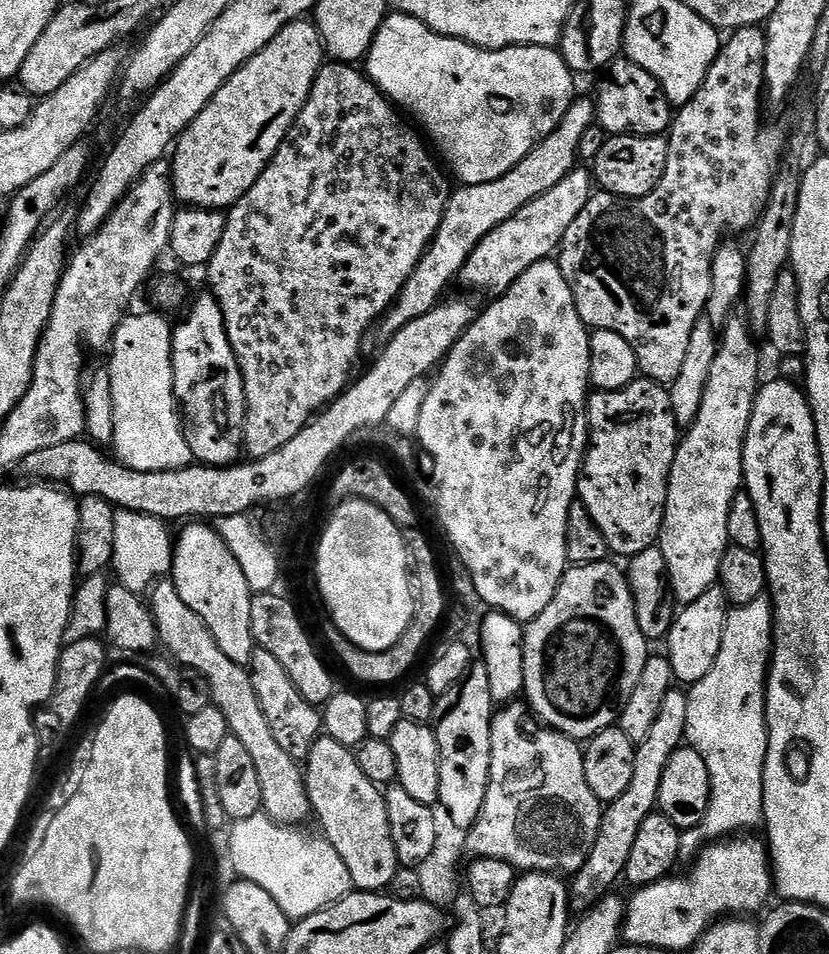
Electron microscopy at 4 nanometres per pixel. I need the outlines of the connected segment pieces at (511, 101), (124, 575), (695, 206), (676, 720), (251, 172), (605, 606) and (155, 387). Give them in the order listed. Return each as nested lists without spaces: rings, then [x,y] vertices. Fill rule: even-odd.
[[[393,11],[384,17],[380,29],[377,30],[376,37],[366,55],[366,75],[397,109],[403,110],[409,117],[413,116],[422,127],[428,131],[427,139],[434,145],[435,151],[442,157],[443,163],[450,169],[451,175],[460,179],[461,185],[485,184],[486,182],[494,182],[498,178],[502,178],[502,174],[509,172],[514,166],[518,166],[518,162],[522,162],[526,158],[526,154],[530,154],[530,150],[534,150],[537,144],[540,144],[548,135],[558,126],[558,122],[562,122],[562,118],[566,114],[566,110],[572,105],[574,97],[577,95],[576,84],[574,81],[574,73],[566,66],[563,56],[555,47],[539,48],[538,46],[521,46],[518,48],[475,48],[474,45],[468,44],[465,40],[455,40],[449,36],[439,36],[434,30],[430,30],[430,26],[426,26],[418,18],[406,15],[405,12]]]
[[[117,511],[114,518],[114,558],[111,571],[116,571],[118,584],[131,594],[143,597],[151,593],[152,585],[163,580],[172,571],[174,540],[168,537],[169,525],[165,521],[141,512]]]
[[[759,27],[738,28],[723,41],[698,94],[679,105],[667,133],[666,170],[658,186],[637,200],[623,200],[600,190],[574,218],[558,249],[558,263],[589,329],[614,330],[630,342],[636,367],[647,379],[671,386],[682,370],[690,334],[706,312],[712,259],[727,232],[755,229],[772,193],[772,183],[786,152],[786,132],[756,125],[756,103],[762,100],[764,38]]]
[[[673,690],[666,694],[661,708],[658,709],[658,719],[650,729],[646,742],[636,745],[634,775],[630,777],[630,786],[626,786],[622,798],[611,801],[603,809],[598,826],[598,838],[593,842],[586,862],[570,880],[570,908],[573,913],[587,913],[595,906],[596,901],[615,889],[612,887],[615,886],[616,879],[619,881],[624,875],[626,861],[630,858],[630,849],[634,846],[634,838],[638,838],[642,822],[646,822],[646,818],[650,818],[653,812],[657,811],[662,774],[672,755],[685,743],[688,693],[680,691]]]
[[[308,18],[288,24],[263,50],[254,54],[254,58],[250,58],[221,86],[206,110],[202,110],[202,114],[194,118],[194,122],[176,141],[170,156],[175,199],[189,208],[217,210],[227,210],[238,203],[250,190],[250,186],[258,182],[258,178],[274,158],[278,146],[282,146],[325,63],[326,51],[320,32]]]
[[[612,562],[595,564],[594,566],[582,566],[581,568],[572,566],[565,572],[550,606],[538,614],[524,629],[524,690],[526,703],[533,713],[547,727],[561,732],[563,736],[568,736],[577,742],[587,742],[592,737],[597,736],[602,730],[613,727],[620,719],[620,712],[630,702],[630,694],[634,694],[634,686],[638,686],[638,678],[642,678],[642,670],[646,667],[650,655],[650,642],[642,634],[638,626],[638,614],[634,606],[632,597],[632,587],[628,585],[628,578],[623,567],[615,568]]]
[[[151,310],[152,312],[140,312],[137,316],[133,314],[125,315],[120,324],[114,330],[112,335],[112,343],[110,351],[112,357],[106,361],[108,369],[108,377],[110,378],[110,390],[114,398],[114,438],[111,442],[111,447],[116,448],[114,451],[115,459],[119,460],[121,464],[126,465],[127,468],[134,470],[142,470],[143,472],[165,472],[166,470],[178,470],[179,468],[189,467],[193,463],[193,456],[191,454],[190,446],[187,445],[186,438],[184,437],[184,426],[181,421],[181,411],[177,405],[175,396],[174,384],[174,370],[172,369],[171,354],[172,354],[172,334],[174,331],[174,324],[167,315],[161,314],[159,311]]]

